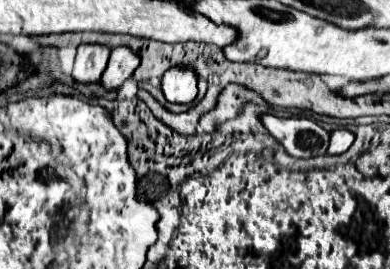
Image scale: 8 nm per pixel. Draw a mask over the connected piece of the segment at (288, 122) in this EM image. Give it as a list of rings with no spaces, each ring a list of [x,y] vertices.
[[[265,115],[263,125],[291,157],[307,159],[327,153],[329,133],[307,117]]]

